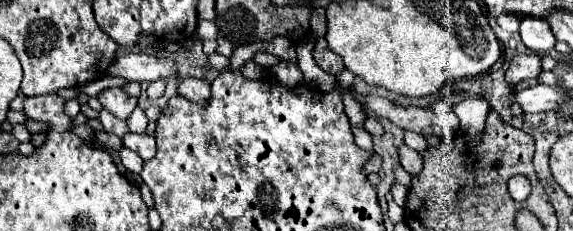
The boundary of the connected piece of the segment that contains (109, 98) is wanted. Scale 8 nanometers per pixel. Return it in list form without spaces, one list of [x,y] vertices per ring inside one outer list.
[[[108,88],[108,90],[102,90],[98,94],[98,102],[102,104],[104,110],[108,110],[110,114],[126,120],[128,114],[132,114],[132,110],[136,108],[138,100],[128,96],[122,88]]]

